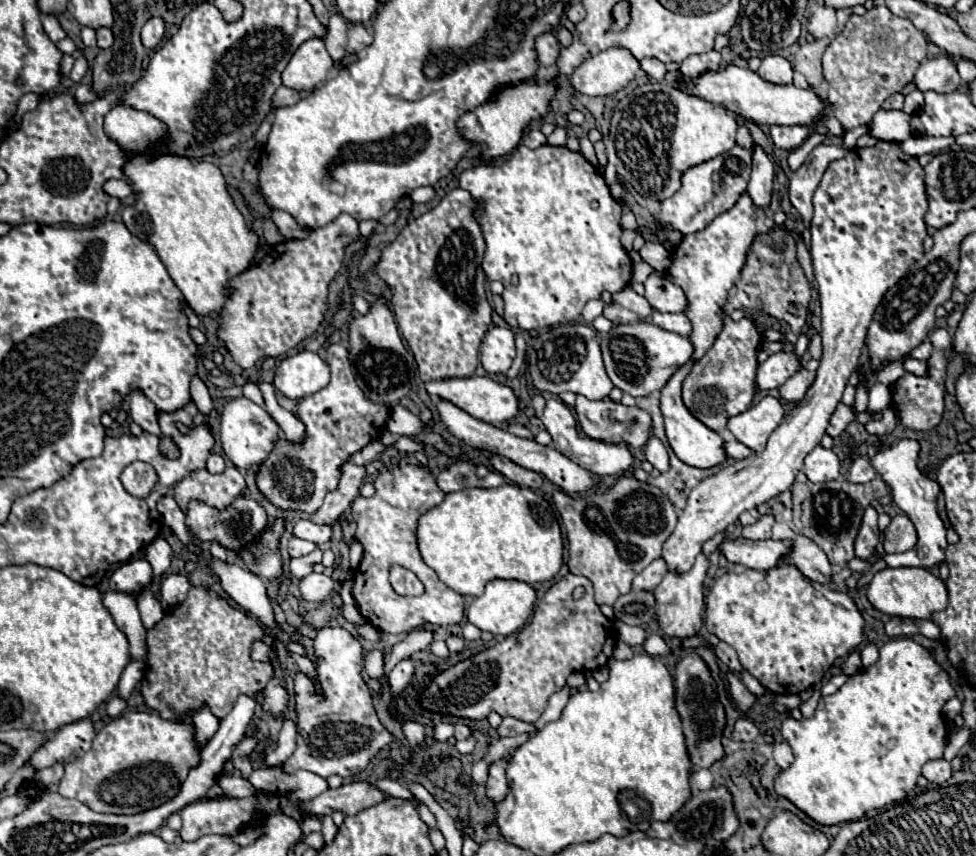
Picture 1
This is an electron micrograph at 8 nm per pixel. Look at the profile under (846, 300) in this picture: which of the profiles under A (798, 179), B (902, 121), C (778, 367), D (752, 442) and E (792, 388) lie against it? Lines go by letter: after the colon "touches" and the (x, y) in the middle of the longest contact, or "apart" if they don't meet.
A: touches (818, 185)
B: touches (890, 141)
C: apart
D: touches (772, 432)
E: touches (811, 383)

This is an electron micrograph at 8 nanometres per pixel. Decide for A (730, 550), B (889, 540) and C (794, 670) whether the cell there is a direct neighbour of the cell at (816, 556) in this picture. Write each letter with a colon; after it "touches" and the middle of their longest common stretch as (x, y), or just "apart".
A: touches (789, 552)
B: apart
C: touches (806, 576)

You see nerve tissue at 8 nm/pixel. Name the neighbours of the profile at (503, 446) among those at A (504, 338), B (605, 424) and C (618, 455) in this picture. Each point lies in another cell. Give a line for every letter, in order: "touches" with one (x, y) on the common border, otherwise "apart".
A: apart
B: apart
C: touches (572, 461)

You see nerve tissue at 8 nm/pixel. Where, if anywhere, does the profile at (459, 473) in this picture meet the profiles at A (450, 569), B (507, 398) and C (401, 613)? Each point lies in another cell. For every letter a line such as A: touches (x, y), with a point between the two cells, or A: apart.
A: touches (477, 486)
B: apart
C: touches (438, 485)

